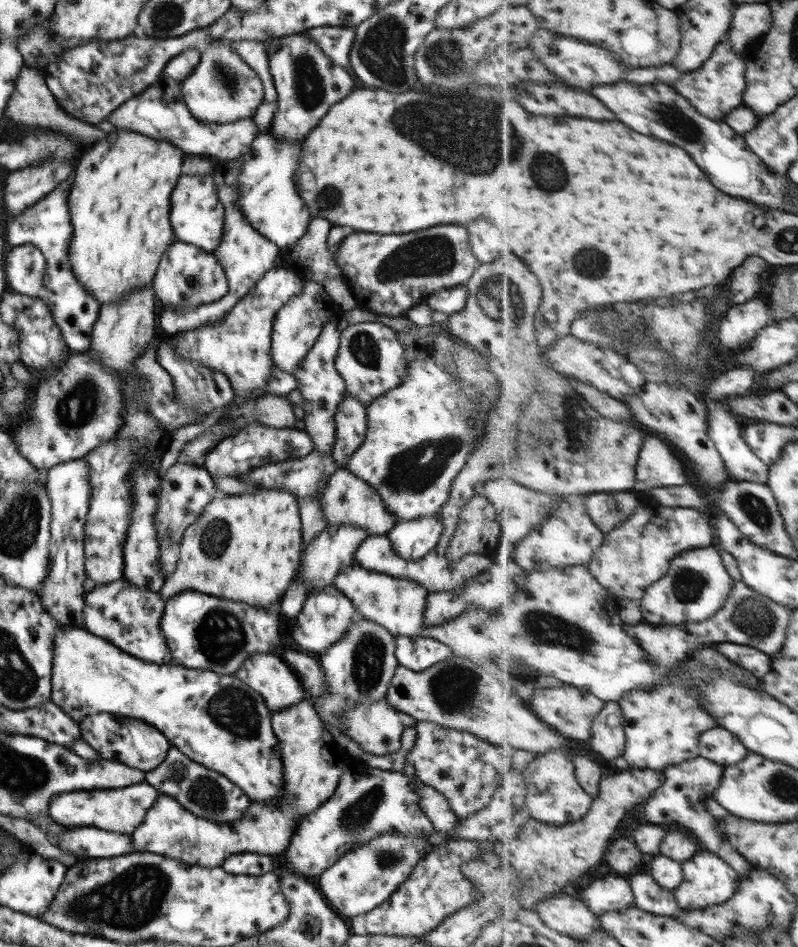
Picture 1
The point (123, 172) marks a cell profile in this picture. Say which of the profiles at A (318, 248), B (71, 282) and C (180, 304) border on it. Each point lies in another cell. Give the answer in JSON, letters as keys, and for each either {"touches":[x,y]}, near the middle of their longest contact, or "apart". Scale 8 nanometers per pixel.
{"A":"apart","B":{"touches":[67,247]},"C":{"touches":[158,260]}}

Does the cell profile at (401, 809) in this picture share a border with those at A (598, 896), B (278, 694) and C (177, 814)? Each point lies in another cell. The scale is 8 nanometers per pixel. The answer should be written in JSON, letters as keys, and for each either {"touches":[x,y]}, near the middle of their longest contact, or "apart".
{"A":"apart","B":"apart","C":{"touches":[313,809]}}

